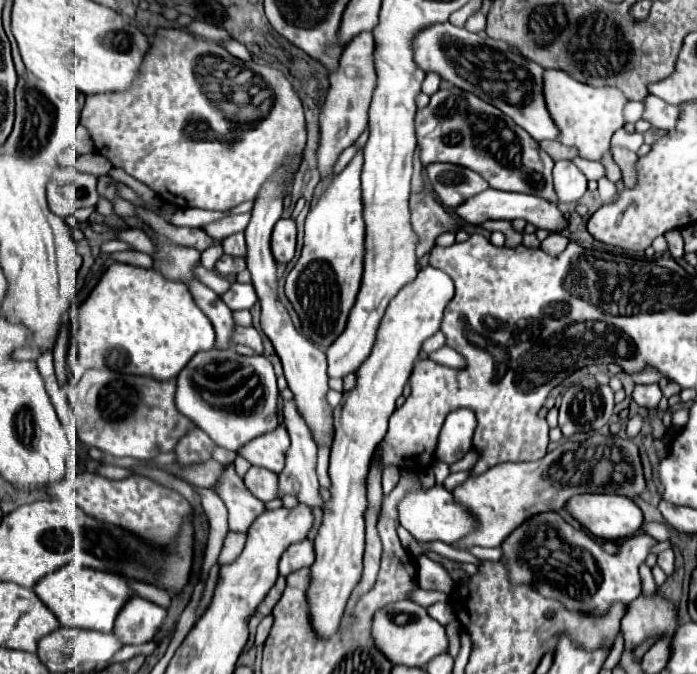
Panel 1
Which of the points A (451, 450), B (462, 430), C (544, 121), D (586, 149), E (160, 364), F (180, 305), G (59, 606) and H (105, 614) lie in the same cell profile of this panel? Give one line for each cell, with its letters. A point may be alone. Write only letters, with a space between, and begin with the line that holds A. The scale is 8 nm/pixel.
A B
C
D
E F
G H

